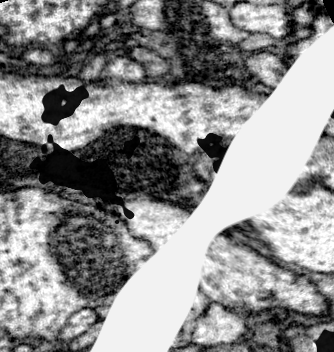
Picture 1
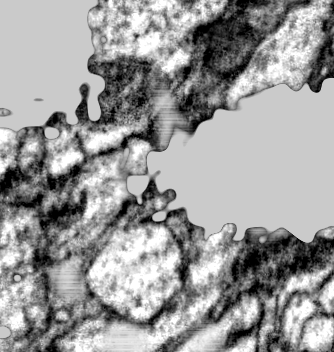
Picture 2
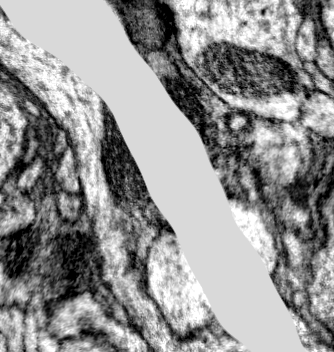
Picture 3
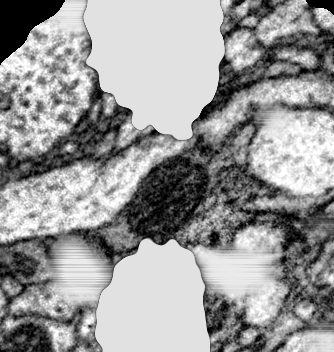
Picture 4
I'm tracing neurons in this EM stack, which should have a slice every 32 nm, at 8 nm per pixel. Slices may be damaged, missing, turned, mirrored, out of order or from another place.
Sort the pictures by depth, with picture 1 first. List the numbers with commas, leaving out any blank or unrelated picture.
1, 2, 3, 4

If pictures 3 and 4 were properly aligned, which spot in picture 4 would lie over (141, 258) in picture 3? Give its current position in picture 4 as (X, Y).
(250, 130)

